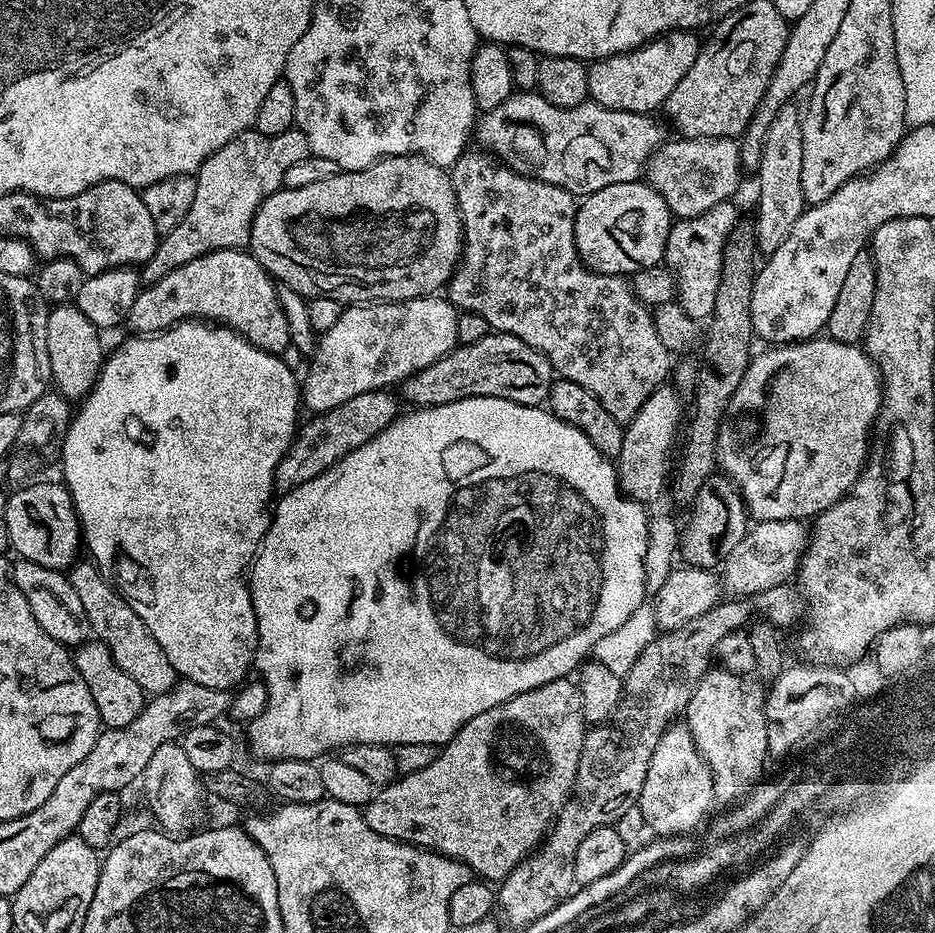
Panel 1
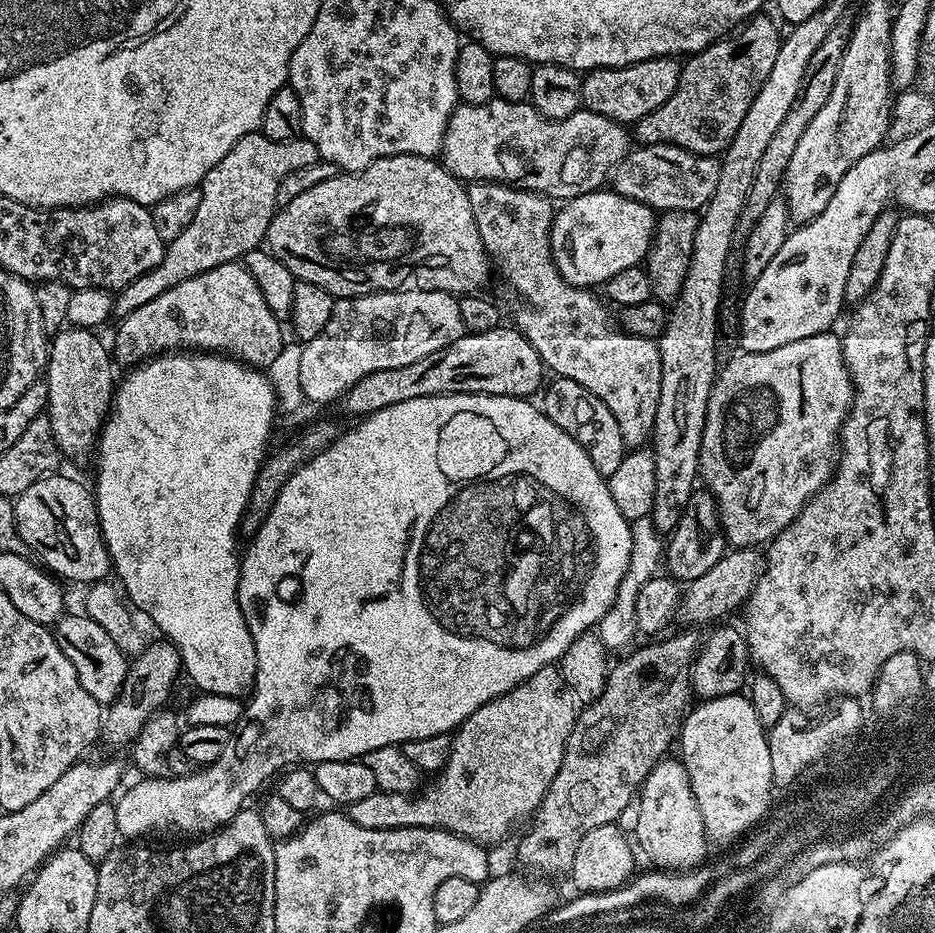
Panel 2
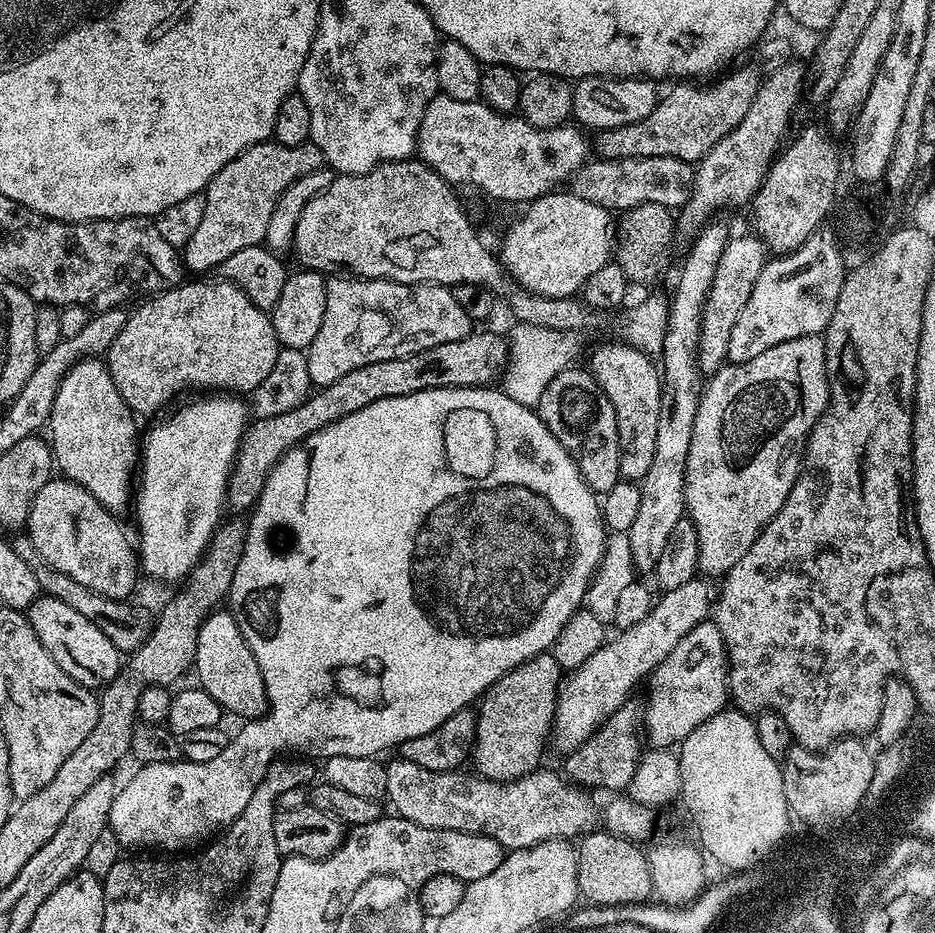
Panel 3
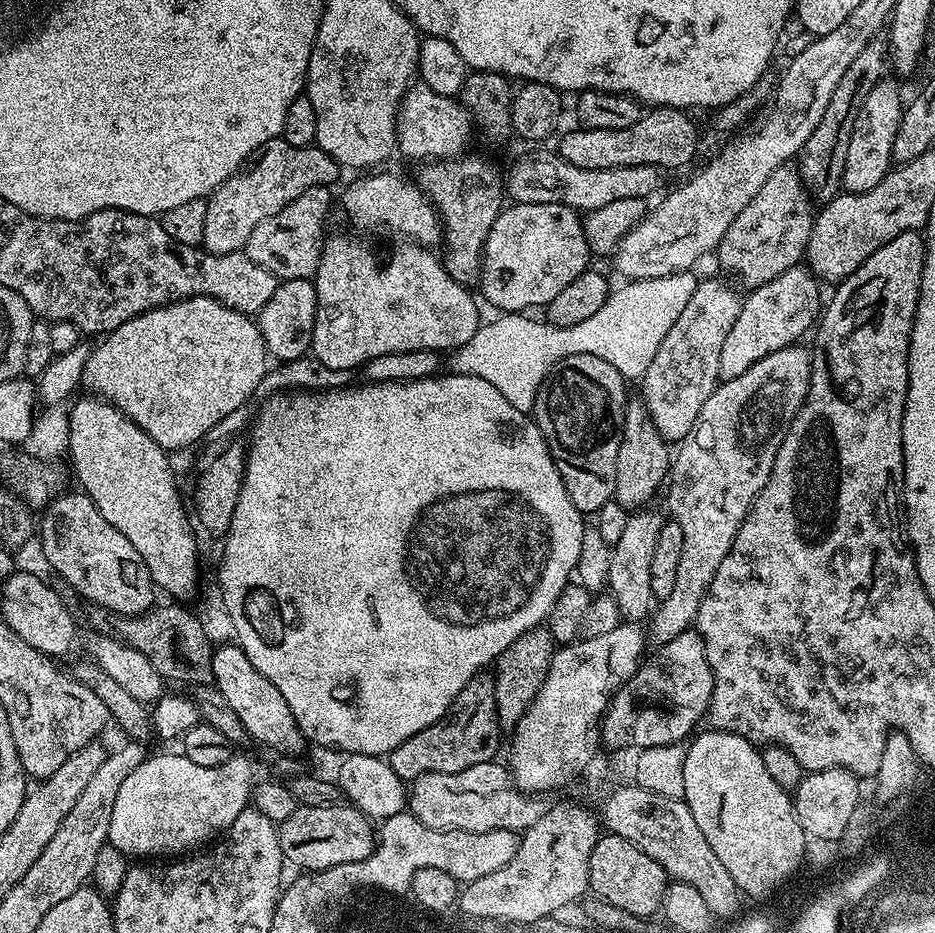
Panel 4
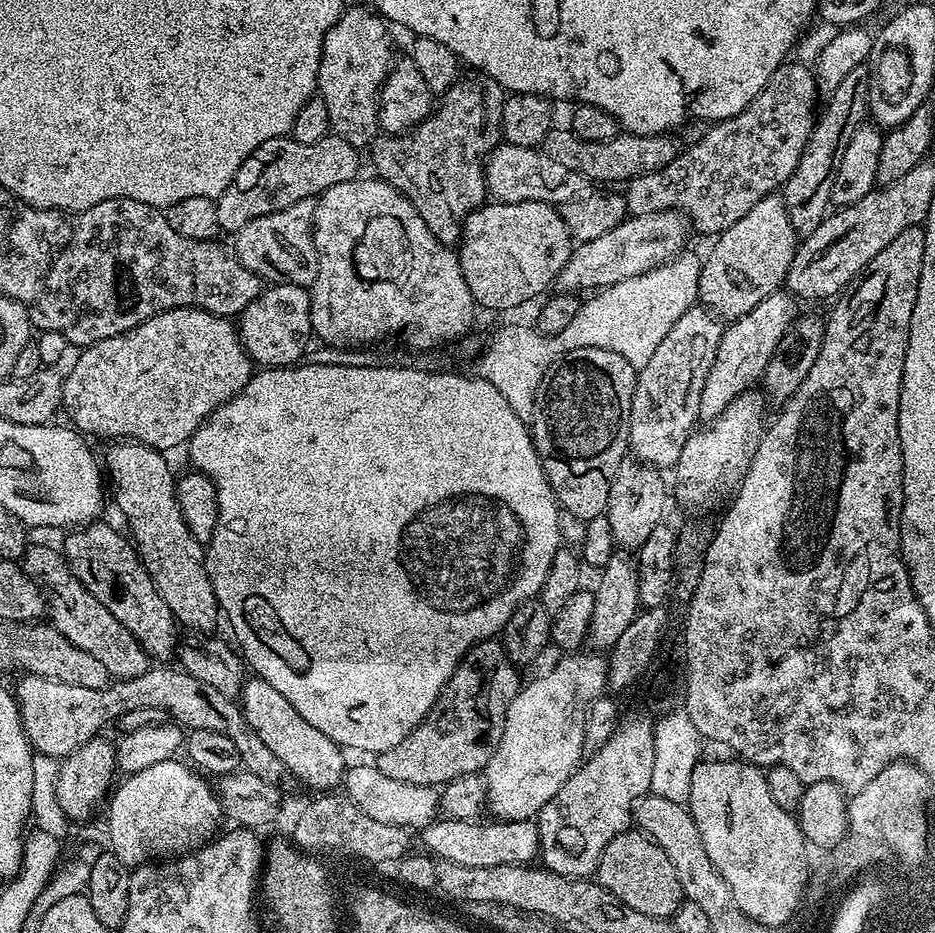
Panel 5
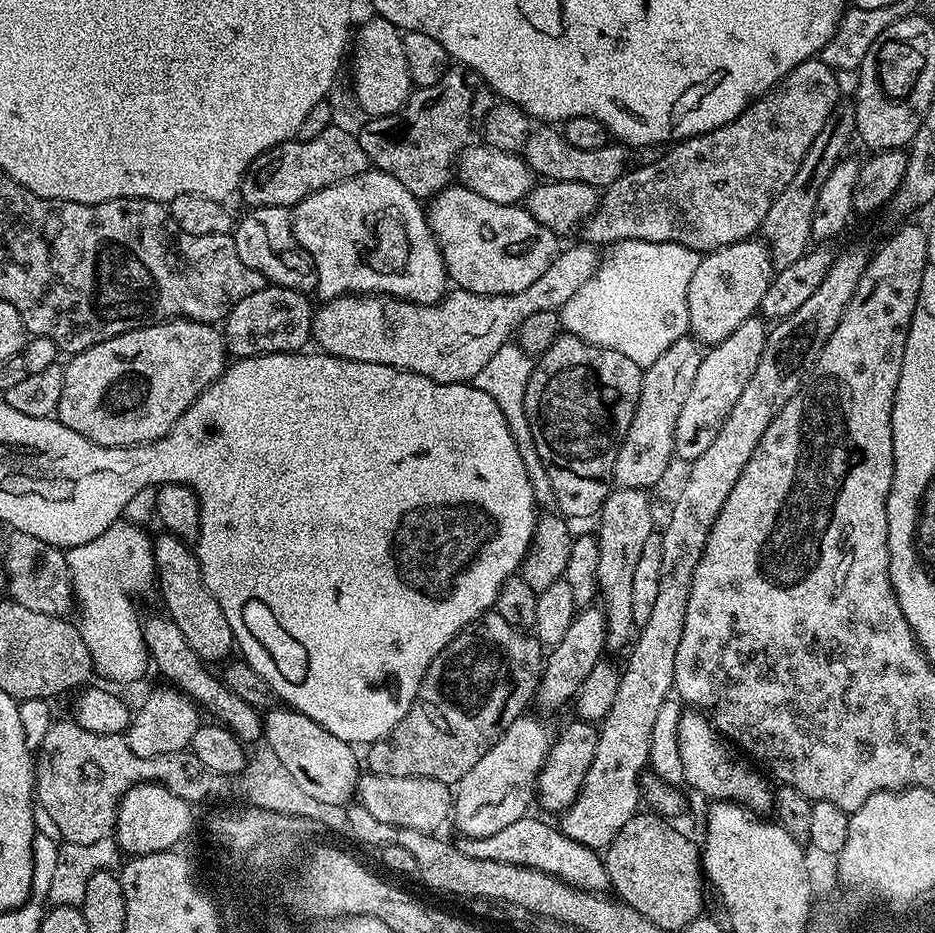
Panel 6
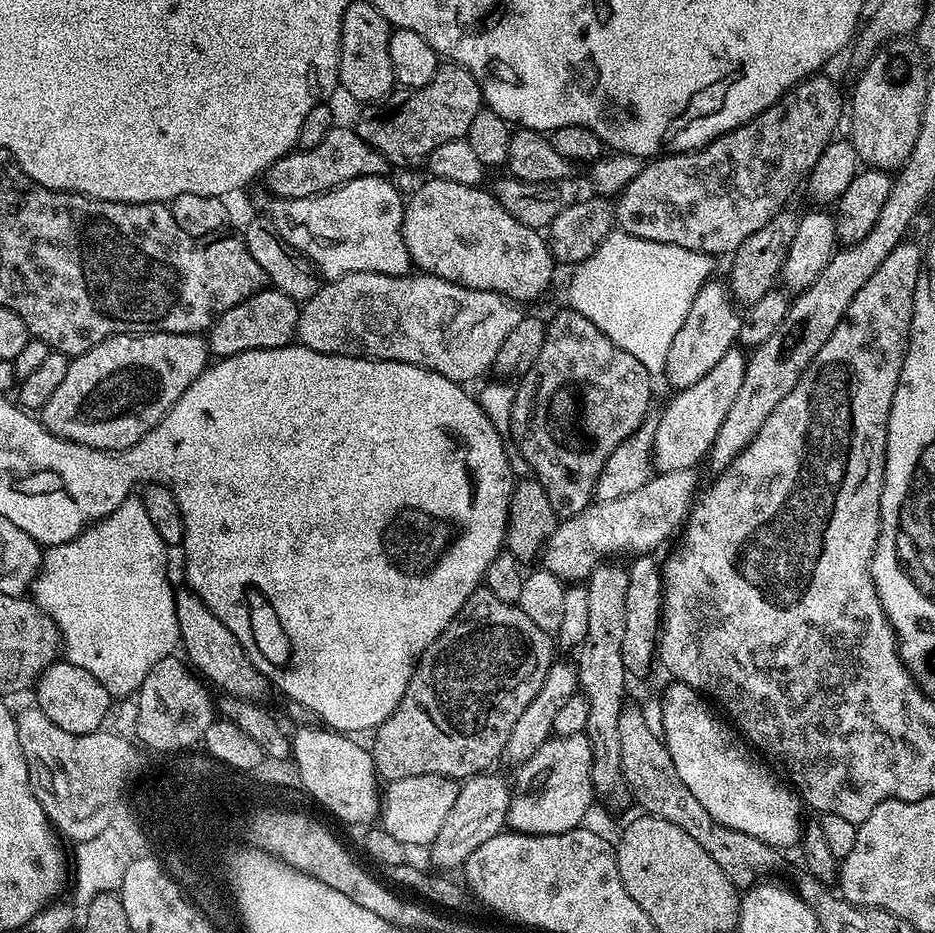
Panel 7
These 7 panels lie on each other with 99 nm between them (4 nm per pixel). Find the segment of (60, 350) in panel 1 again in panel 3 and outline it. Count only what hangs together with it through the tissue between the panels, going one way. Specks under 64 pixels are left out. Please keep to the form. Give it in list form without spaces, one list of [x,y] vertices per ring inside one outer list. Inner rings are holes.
[[[103,359],[79,360],[64,375],[54,398],[54,410],[46,425],[52,435],[52,459],[59,475],[82,486],[107,512],[129,511],[138,462],[138,432],[131,408],[118,394],[114,378]]]

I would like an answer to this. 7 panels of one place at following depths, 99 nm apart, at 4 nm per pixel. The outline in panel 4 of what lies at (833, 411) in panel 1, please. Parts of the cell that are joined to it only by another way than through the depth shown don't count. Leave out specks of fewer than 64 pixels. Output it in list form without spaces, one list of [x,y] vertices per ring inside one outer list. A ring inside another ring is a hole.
[[[793,346],[791,348],[783,348],[774,354],[766,354],[766,358],[762,358],[758,362],[754,362],[754,366],[750,366],[750,370],[738,374],[734,378],[717,383],[713,393],[706,398],[705,405],[698,412],[697,420],[693,424],[693,428],[686,434],[683,440],[679,441],[678,449],[670,460],[670,475],[666,481],[666,492],[668,488],[668,508],[671,519],[678,522],[678,526],[682,526],[682,562],[678,562],[678,574],[674,577],[674,590],[664,600],[659,601],[655,605],[654,611],[651,613],[650,619],[646,624],[646,636],[649,641],[653,640],[653,645],[659,646],[670,642],[674,638],[678,638],[678,634],[689,631],[693,627],[696,615],[698,614],[698,606],[702,606],[702,598],[706,594],[706,590],[710,586],[710,582],[714,582],[714,574],[718,574],[718,566],[722,566],[722,558],[726,558],[726,554],[732,549],[734,538],[738,534],[738,530],[742,526],[742,522],[748,517],[748,512],[752,508],[752,504],[756,500],[757,494],[766,486],[766,482],[772,473],[774,466],[774,458],[778,454],[778,450],[784,441],[784,435],[788,432],[788,427],[792,424],[792,419],[798,414],[798,410],[804,404],[804,399],[808,397],[808,387],[810,386],[810,374],[812,373],[812,358],[809,349],[800,348],[801,346]]]

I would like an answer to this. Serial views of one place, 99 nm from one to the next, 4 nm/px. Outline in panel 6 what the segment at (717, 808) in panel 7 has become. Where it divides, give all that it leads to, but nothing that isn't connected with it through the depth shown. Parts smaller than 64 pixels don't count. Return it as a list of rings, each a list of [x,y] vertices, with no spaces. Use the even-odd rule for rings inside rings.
[[[684,710],[678,722],[677,738],[684,780],[694,791],[709,796],[709,801],[742,804],[757,814],[767,813],[767,808],[769,811],[773,807],[773,785],[768,785],[751,768],[753,765],[743,755],[736,756],[735,747],[728,748],[729,741],[717,732],[705,713],[699,710]]]

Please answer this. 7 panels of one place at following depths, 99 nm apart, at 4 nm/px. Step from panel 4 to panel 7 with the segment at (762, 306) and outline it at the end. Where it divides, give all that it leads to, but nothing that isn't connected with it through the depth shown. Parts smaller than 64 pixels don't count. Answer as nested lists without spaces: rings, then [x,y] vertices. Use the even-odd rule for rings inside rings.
[[[733,346],[729,352],[722,354],[722,359],[707,374],[702,374],[702,378],[694,382],[694,386],[679,389],[675,393],[676,397],[665,406],[664,413],[659,414],[656,421],[652,458],[657,473],[681,472],[687,468],[696,468],[699,460],[701,463],[707,457],[718,430],[722,430],[722,422],[726,422],[726,413],[734,403],[739,388],[742,387],[742,378],[746,374],[747,365],[748,356],[739,347]]]

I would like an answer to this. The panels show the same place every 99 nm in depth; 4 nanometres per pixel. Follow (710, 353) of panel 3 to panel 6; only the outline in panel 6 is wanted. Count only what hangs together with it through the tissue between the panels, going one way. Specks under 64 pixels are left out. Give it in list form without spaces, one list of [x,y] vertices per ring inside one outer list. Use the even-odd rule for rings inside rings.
[[[685,334],[681,340],[674,342],[674,346],[670,346],[670,350],[666,350],[666,354],[658,358],[658,362],[643,369],[642,390],[639,392],[634,418],[619,446],[612,471],[612,480],[617,487],[648,490],[663,478],[675,455],[674,428],[686,397],[690,394],[690,386],[694,386],[694,378],[703,357],[700,341]]]

